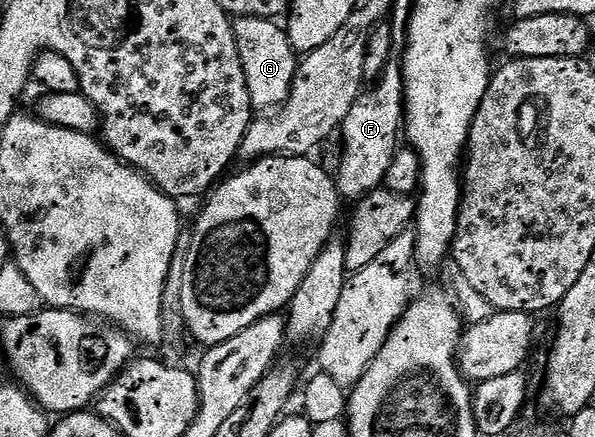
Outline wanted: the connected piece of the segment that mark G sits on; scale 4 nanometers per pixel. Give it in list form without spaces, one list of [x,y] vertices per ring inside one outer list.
[[[242,16],[232,23],[242,72],[246,72],[246,88],[253,107],[260,112],[275,109],[287,100],[298,65],[297,51],[290,44],[287,31],[278,25],[273,19],[256,16]]]

